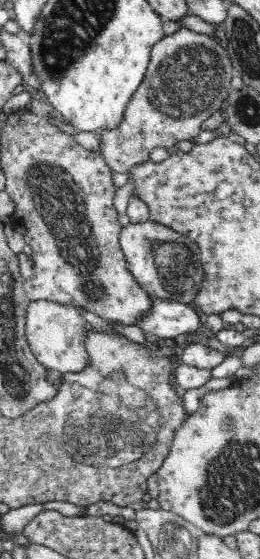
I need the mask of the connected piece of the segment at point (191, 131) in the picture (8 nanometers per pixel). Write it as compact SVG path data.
M186 28L177 30L172 36L164 36L154 47L151 53L150 64L142 84L130 98L125 111L125 122L116 130L100 132L104 160L115 170L122 179L116 190L114 205L119 214L127 212L129 198L136 192L136 181L130 177L136 166L142 166L150 160L150 153L156 148L170 148L179 140L193 140L200 134L201 125L223 108L223 102L228 98L231 87L230 81L234 76L233 64L227 50L220 41L210 34L199 34Z

